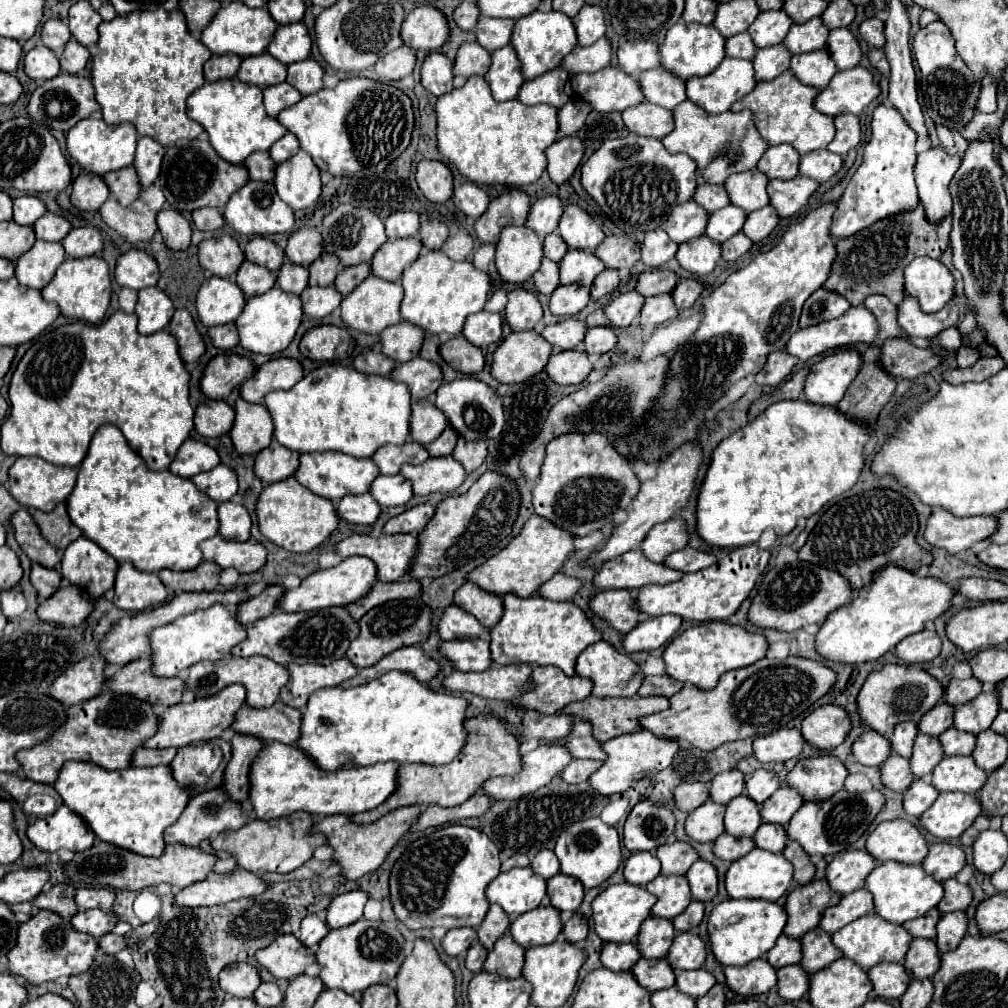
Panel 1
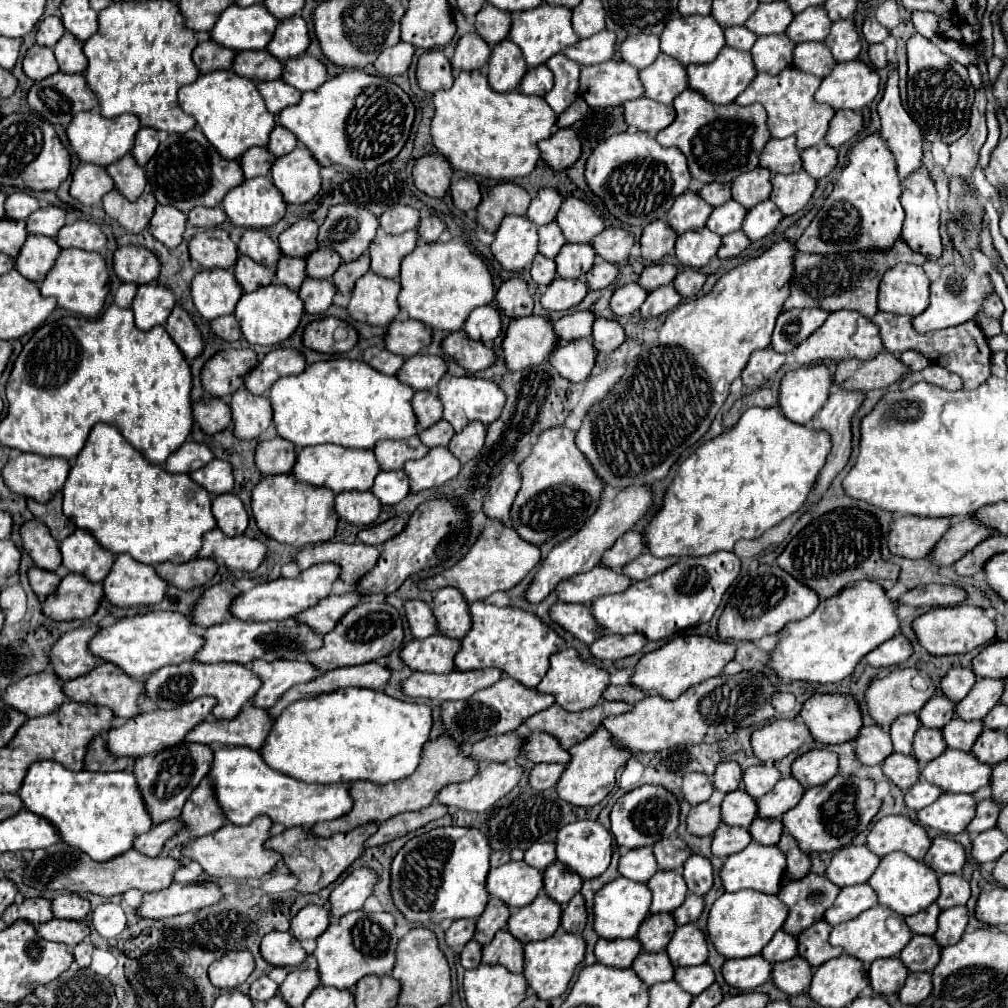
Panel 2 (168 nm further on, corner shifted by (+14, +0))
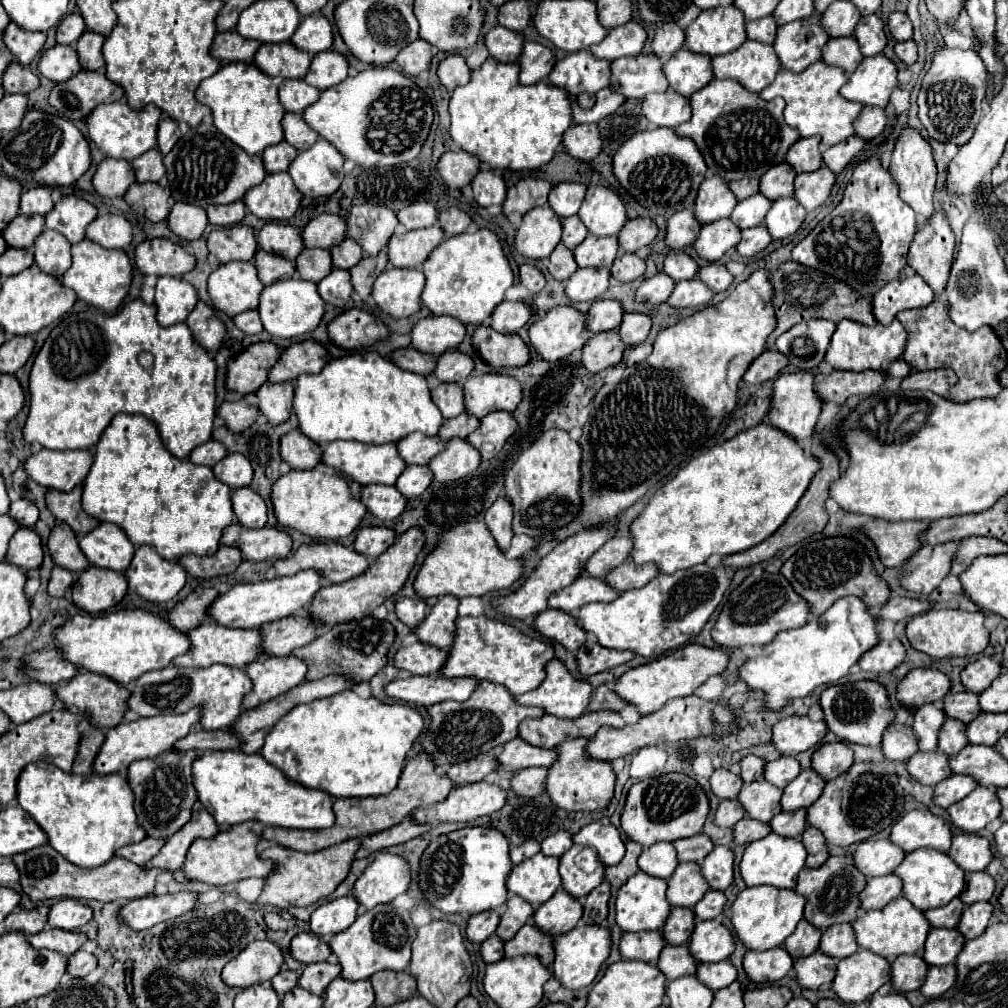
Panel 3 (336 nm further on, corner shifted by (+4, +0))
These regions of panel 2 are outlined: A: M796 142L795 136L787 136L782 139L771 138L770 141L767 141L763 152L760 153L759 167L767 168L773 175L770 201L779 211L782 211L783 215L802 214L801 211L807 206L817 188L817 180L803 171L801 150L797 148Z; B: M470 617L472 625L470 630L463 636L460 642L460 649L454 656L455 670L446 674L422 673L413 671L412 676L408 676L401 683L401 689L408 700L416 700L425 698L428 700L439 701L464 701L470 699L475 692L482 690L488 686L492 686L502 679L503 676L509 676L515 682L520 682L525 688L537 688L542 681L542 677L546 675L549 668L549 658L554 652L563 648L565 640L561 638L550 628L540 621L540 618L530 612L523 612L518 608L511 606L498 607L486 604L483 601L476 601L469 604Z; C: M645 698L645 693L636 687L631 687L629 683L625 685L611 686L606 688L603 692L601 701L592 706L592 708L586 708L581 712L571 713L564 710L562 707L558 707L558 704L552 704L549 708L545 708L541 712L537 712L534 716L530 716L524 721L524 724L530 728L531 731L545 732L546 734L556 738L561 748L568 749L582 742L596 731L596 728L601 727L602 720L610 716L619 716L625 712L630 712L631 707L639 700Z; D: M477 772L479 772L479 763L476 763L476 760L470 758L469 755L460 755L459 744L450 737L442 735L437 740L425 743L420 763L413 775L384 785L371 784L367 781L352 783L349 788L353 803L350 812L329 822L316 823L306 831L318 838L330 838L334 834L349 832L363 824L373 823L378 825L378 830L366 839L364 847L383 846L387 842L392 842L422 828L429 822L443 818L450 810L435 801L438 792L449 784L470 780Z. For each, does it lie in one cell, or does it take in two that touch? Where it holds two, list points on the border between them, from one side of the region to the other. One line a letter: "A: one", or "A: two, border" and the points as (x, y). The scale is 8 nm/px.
A: two, border (802, 171), (776, 173), (773, 175)
B: two, border (455, 669), (466, 671), (496, 667), (504, 675)
C: two, border (601, 701), (604, 699), (621, 700), (626, 701), (631, 706)
D: two, border (434, 801), (417, 810), (397, 813), (378, 825)

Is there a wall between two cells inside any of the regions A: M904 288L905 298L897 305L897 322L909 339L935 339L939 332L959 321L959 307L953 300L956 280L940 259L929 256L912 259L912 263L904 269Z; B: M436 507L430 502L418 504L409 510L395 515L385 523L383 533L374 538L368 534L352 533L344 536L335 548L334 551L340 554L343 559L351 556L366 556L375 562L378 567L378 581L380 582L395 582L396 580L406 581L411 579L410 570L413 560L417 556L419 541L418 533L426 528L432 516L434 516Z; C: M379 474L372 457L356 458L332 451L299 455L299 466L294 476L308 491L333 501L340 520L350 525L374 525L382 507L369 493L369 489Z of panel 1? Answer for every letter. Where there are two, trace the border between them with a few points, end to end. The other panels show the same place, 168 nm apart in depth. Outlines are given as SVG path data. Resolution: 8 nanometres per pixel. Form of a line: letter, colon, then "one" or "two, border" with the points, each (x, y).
A: two, border (906, 294), (913, 296), (918, 307), (927, 313), (936, 312), (953, 300)
B: two, border (382, 533), (400, 532), (417, 533)
C: two, border (368, 493), (347, 494), (334, 502)

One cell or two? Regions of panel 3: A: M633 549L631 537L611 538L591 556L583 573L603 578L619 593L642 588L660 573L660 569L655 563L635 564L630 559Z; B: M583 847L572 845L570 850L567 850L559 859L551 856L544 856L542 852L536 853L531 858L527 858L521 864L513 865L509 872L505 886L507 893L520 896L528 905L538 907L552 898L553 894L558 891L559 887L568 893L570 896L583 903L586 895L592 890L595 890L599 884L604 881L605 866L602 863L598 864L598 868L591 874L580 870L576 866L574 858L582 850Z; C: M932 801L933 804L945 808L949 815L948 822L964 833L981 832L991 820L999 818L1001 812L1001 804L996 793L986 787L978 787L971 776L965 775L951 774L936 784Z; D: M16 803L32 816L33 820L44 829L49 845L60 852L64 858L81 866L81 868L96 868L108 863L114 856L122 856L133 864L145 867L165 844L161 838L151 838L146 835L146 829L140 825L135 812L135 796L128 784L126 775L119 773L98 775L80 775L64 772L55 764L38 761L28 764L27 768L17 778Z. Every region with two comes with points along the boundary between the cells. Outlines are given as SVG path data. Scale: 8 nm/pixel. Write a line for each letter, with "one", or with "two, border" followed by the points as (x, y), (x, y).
A: two, border (629, 559), (616, 565), (603, 579)
B: two, border (559, 859), (558, 873), (561, 886)
C: two, border (977, 787), (961, 799), (945, 808)
D: two, border (146, 837), (122, 846), (115, 855)

